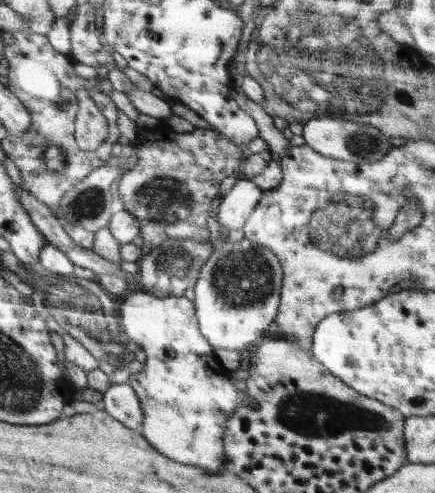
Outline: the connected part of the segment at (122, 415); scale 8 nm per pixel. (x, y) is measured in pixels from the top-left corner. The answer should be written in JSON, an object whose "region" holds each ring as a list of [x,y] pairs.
{"region":[[[128,382],[111,384],[103,392],[104,410],[131,430],[140,430],[143,417],[140,400]]]}

